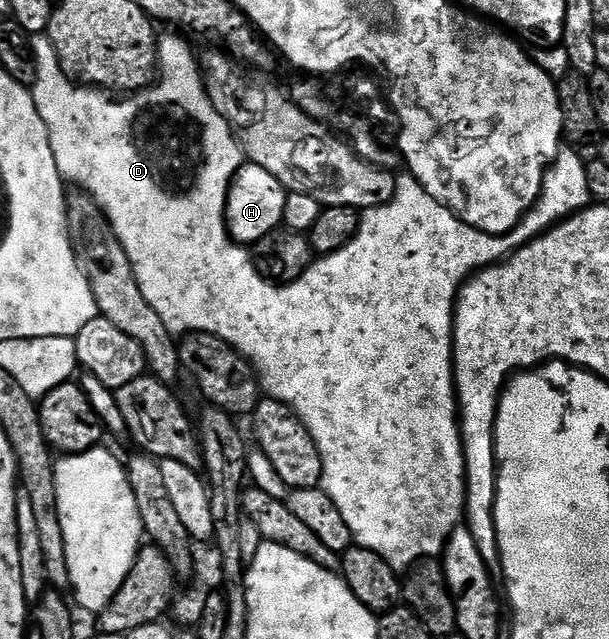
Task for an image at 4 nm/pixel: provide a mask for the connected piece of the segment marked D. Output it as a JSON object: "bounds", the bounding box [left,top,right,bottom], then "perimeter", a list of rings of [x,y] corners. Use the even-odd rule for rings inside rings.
{"bounds":[29,33,592,572],"perimeter":[[[46,33],[34,35],[29,45],[35,61],[35,80],[30,91],[35,97],[37,112],[41,112],[41,120],[45,120],[49,144],[53,148],[53,160],[57,160],[59,175],[63,177],[64,183],[84,190],[103,209],[103,215],[109,220],[117,240],[121,240],[129,256],[133,276],[137,276],[137,284],[141,288],[141,296],[145,296],[145,300],[153,304],[153,309],[156,310],[157,316],[161,316],[161,320],[165,320],[169,332],[176,336],[186,336],[192,332],[212,334],[229,343],[236,354],[242,354],[250,362],[251,369],[259,379],[262,393],[268,399],[283,402],[295,411],[295,415],[305,424],[319,449],[323,465],[321,488],[329,496],[329,500],[337,504],[345,524],[349,524],[354,545],[369,548],[369,552],[377,552],[377,556],[384,558],[397,572],[406,572],[417,562],[438,559],[447,547],[449,536],[453,536],[455,529],[464,521],[467,508],[467,461],[463,455],[459,400],[455,393],[455,300],[464,282],[472,274],[503,261],[520,247],[547,233],[556,224],[592,205],[587,162],[575,151],[578,149],[560,149],[555,163],[547,167],[543,190],[535,206],[508,234],[486,234],[465,224],[449,207],[429,196],[429,192],[425,192],[423,185],[411,173],[400,173],[395,179],[393,200],[362,211],[359,231],[352,242],[345,244],[345,248],[337,252],[312,261],[311,267],[297,281],[276,284],[270,278],[263,277],[263,273],[255,266],[252,251],[232,240],[231,233],[227,231],[227,197],[236,172],[245,165],[245,155],[231,125],[225,120],[225,116],[221,116],[221,112],[217,112],[213,100],[207,94],[207,83],[200,59],[197,54],[195,58],[185,39],[178,38],[175,34],[167,34],[164,38],[162,35],[157,42],[157,77],[143,89],[120,97],[123,98],[120,102],[115,99],[118,97],[102,88],[72,82],[64,74],[57,52],[52,48]]]}

